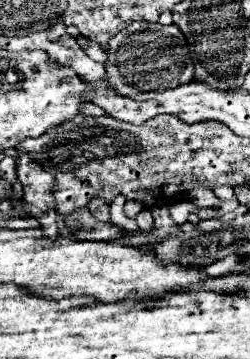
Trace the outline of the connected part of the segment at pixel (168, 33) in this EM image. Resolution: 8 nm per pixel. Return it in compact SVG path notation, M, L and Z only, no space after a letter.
M133 23L129 29L117 33L109 41L109 61L105 65L107 79L115 89L131 99L143 99L145 93L165 91L185 85L193 77L193 63L183 33L175 25L161 23Z

